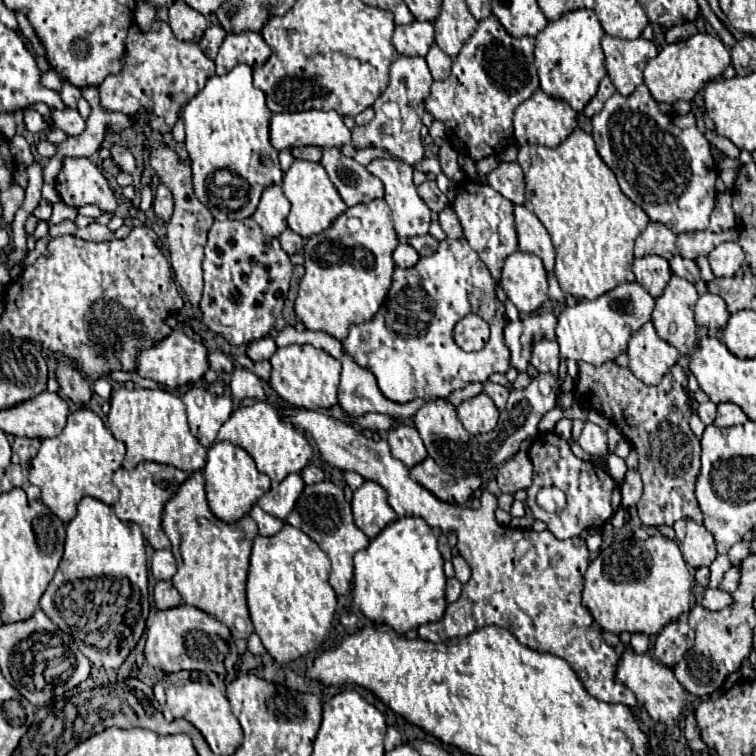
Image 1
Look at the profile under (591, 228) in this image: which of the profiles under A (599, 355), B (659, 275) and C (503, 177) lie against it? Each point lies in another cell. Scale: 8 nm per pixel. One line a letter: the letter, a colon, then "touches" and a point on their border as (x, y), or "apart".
A: touches (604, 292)
B: touches (633, 269)
C: touches (524, 181)

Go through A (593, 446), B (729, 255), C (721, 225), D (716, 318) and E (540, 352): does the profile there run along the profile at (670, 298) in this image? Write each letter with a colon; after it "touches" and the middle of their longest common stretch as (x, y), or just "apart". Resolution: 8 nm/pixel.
A: apart
B: apart
C: apart
D: touches (694, 312)
E: apart

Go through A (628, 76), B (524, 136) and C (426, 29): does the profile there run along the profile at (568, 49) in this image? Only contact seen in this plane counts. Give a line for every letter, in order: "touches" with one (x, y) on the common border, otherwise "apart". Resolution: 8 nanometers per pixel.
A: touches (603, 54)
B: touches (559, 99)
C: apart

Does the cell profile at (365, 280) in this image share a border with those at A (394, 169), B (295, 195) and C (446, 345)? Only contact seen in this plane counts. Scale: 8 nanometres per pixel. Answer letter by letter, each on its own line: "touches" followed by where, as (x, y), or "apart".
A: touches (391, 216)
B: touches (329, 227)
C: touches (377, 311)

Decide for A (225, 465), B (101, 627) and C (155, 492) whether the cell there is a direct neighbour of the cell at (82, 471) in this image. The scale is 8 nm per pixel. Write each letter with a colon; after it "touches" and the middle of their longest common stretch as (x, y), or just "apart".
A: apart
B: touches (93, 498)
C: touches (114, 486)

